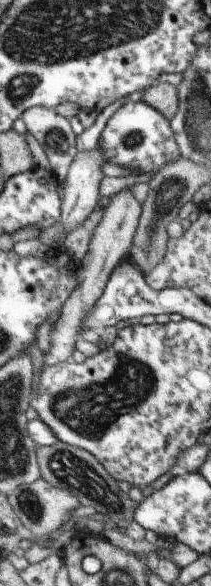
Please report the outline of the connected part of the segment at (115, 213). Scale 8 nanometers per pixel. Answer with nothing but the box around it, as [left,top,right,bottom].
[44,188,142,365]

